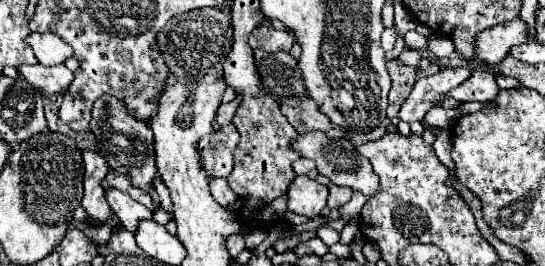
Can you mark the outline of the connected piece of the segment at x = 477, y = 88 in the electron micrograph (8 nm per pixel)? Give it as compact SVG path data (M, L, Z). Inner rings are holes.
M474 69L472 77L468 81L464 81L456 89L450 89L450 92L436 101L434 106L441 107L446 97L460 99L460 101L494 101L498 91L500 91L500 87L496 85L496 77L492 71Z

